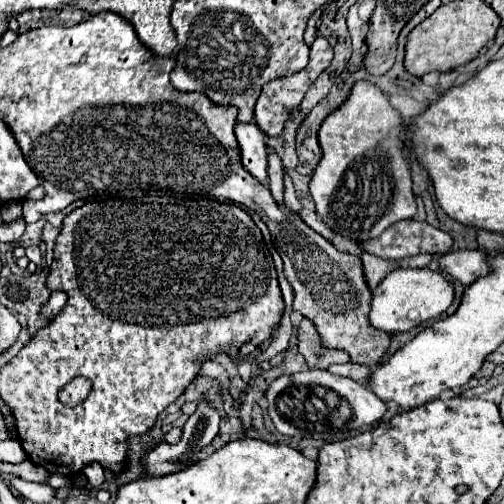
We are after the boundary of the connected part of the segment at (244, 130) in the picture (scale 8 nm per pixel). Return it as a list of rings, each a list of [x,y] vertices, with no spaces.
[[[237,123],[235,135],[241,147],[241,161],[247,171],[267,185],[267,143],[265,133],[255,123]]]

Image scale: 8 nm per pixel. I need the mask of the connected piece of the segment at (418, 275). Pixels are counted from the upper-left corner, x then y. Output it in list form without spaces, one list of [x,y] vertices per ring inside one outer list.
[[[395,269],[373,291],[369,321],[371,325],[383,331],[403,333],[417,327],[419,323],[425,323],[445,313],[447,307],[453,303],[453,299],[455,299],[455,287],[443,273],[431,269]]]

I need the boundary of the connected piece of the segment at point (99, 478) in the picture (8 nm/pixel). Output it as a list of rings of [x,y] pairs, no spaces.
[[[91,463],[87,465],[87,469],[83,469],[83,473],[87,475],[89,483],[103,483],[103,467],[99,463]]]

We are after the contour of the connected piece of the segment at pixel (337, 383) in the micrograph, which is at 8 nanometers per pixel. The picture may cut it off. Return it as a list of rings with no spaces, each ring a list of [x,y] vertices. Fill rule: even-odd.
[[[303,371],[295,375],[277,377],[265,391],[267,411],[281,435],[291,435],[299,439],[321,439],[321,441],[339,441],[351,435],[359,435],[371,429],[387,411],[387,405],[379,401],[365,385],[355,383],[347,377],[331,375],[329,371]],[[317,389],[317,391],[305,391]],[[337,397],[337,403],[335,403]]]

